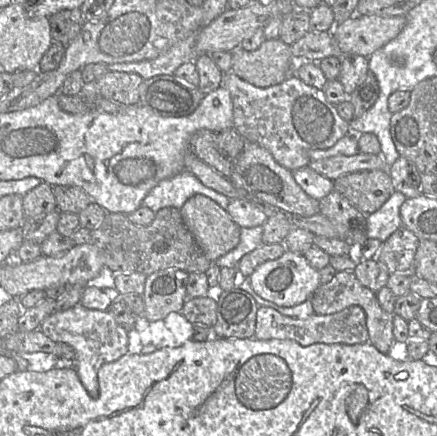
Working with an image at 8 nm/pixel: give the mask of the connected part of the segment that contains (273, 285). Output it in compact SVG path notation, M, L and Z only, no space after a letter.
M291 251L260 265L249 276L249 280L259 296L283 307L292 307L310 299L321 284L319 271L308 263L303 254Z

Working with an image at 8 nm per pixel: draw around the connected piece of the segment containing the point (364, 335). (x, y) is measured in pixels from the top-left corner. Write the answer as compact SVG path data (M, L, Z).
M350 306L328 315L313 314L305 319L292 318L269 307L259 307L254 338L259 340L291 339L302 346L314 343L360 344L369 342L365 312L359 306Z

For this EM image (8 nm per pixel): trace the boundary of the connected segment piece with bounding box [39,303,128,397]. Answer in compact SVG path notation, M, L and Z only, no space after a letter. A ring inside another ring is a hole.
M78 303L68 310L51 313L40 324L39 330L51 340L74 348L74 370L91 397L98 395L97 373L100 367L128 353L128 332L116 322L109 310L88 309Z

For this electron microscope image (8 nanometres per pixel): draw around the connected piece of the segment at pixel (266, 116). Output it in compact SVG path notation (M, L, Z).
M228 72L223 75L221 87L230 93L233 103L234 128L238 133L246 141L267 149L280 165L291 171L308 167L311 163L310 152L312 150L331 148L338 140L351 132L349 122L341 118L335 106L327 100L324 92L307 85L293 73L278 85L260 88L242 80L236 74Z

